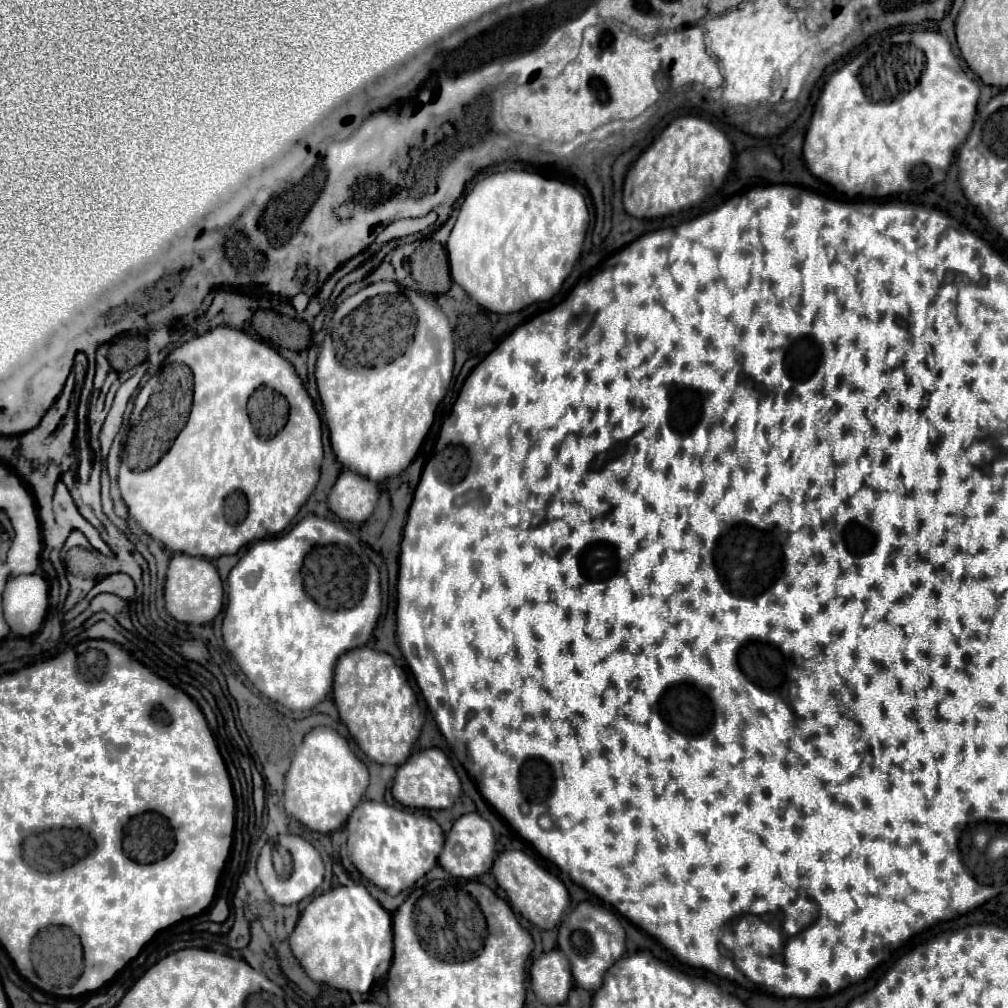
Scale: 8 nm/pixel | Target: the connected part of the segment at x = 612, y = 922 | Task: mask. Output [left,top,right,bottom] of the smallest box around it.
[559,902,625,992]

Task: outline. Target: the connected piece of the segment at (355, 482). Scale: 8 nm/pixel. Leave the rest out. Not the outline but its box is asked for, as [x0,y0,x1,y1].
[329,470,379,522]

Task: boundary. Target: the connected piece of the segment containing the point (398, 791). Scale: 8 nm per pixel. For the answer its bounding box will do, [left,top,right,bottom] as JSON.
[391,748,461,810]

